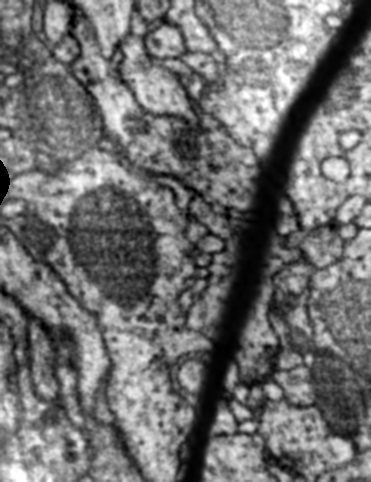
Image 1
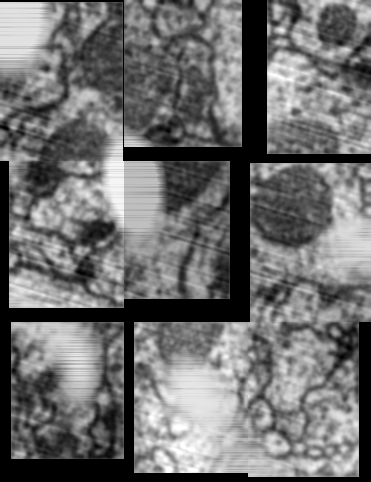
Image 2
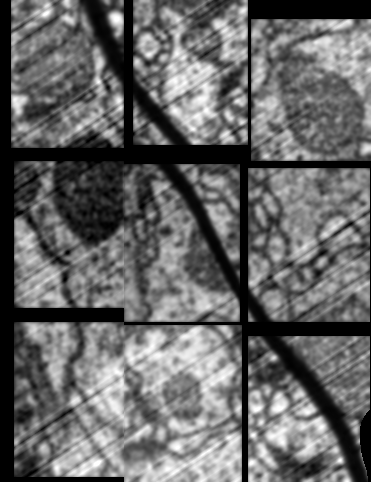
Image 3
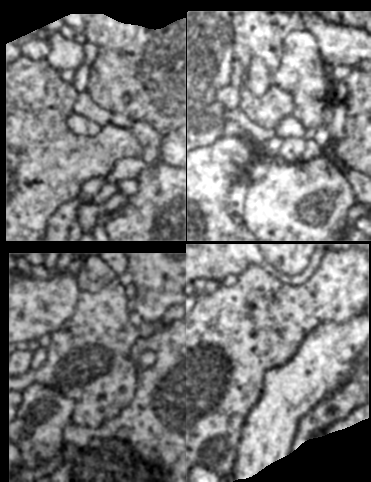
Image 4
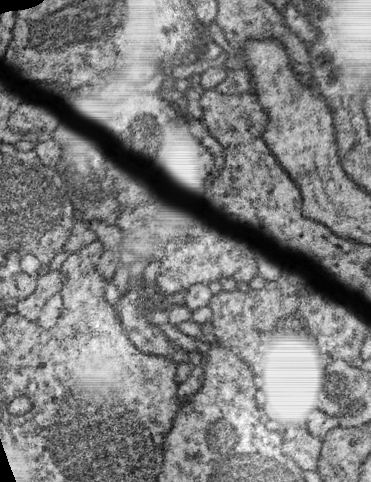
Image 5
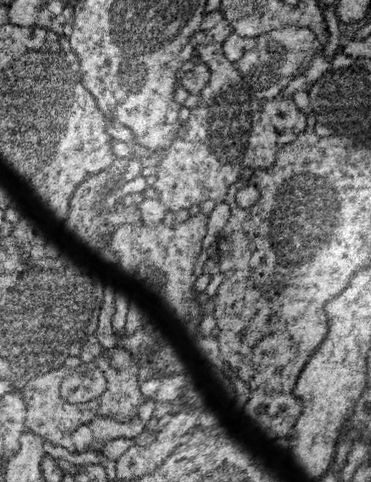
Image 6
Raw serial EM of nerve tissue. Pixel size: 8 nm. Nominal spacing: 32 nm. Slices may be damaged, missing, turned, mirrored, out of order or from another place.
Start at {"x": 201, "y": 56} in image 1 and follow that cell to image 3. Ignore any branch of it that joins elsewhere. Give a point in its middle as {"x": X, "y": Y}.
{"x": 147, "y": 47}

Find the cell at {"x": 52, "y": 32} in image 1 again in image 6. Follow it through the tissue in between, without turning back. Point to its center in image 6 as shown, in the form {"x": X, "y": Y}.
{"x": 355, "y": 3}

